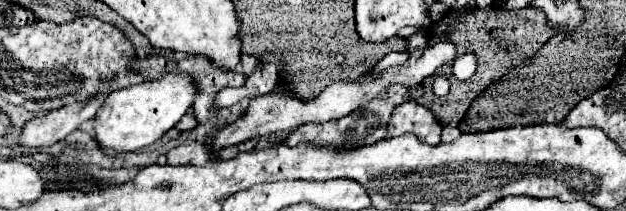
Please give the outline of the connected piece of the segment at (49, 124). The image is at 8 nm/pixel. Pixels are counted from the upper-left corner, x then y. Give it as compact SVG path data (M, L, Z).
M103 81L99 85L99 95L91 101L73 103L73 105L55 109L47 115L27 121L19 135L19 145L21 147L47 147L65 139L71 131L79 129L83 121L95 117L99 105L109 95L109 85L111 85L109 81Z

